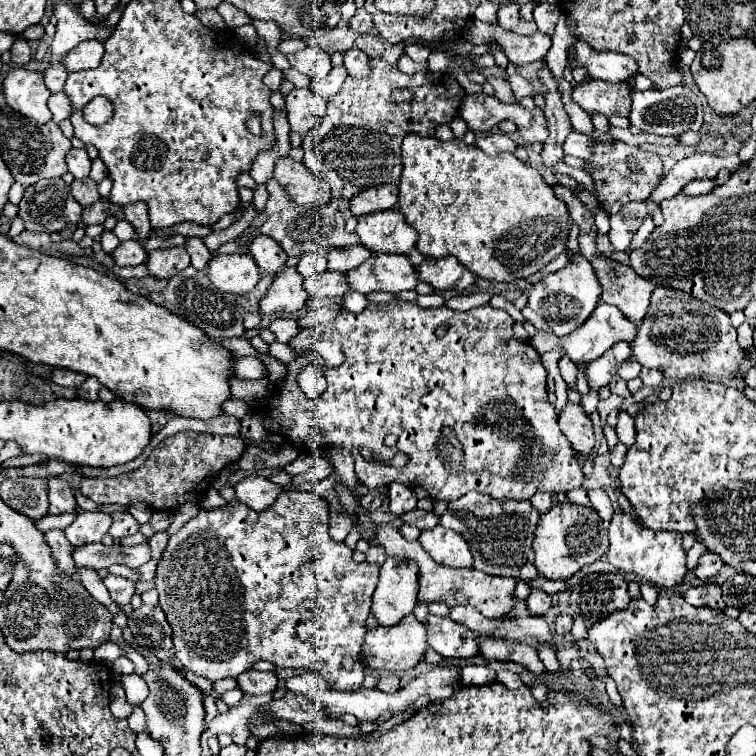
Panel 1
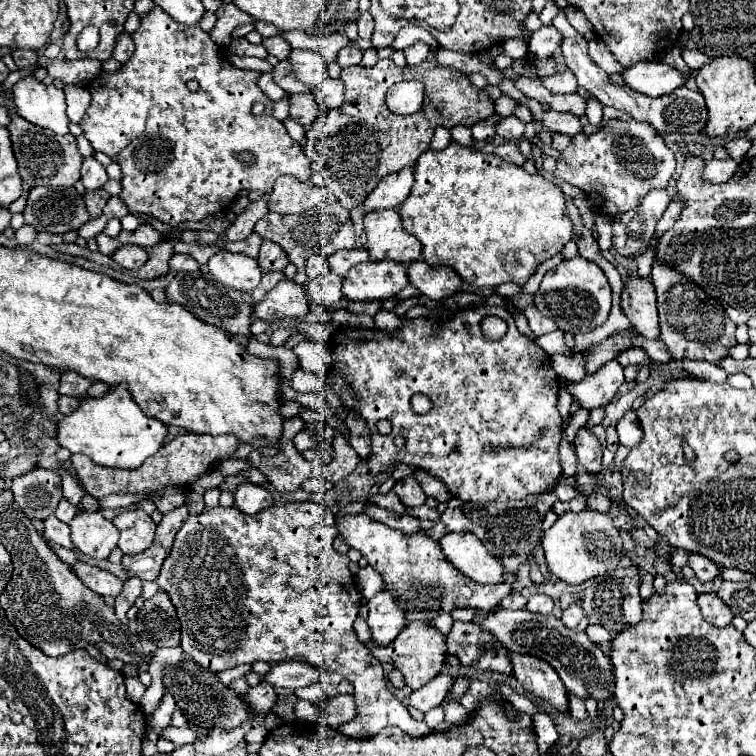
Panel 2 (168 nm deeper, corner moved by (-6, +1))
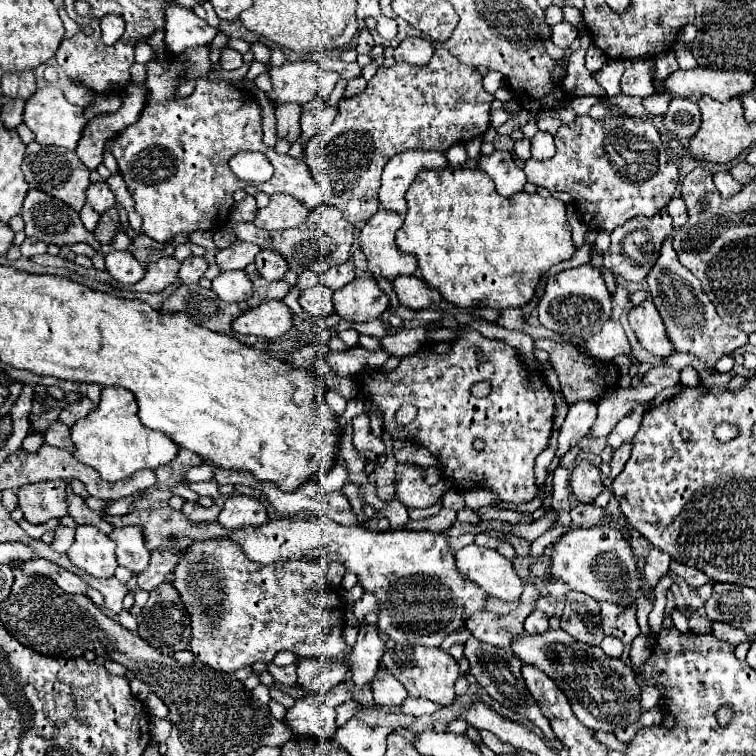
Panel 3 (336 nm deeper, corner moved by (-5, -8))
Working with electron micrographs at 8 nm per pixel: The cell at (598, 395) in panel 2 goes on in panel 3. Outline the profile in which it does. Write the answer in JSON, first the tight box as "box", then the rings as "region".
{"box":[557,403,597,457],"region":[[[571,403],[569,413],[561,425],[557,457],[563,457],[567,449],[575,447],[591,429],[597,419],[597,403]]]}

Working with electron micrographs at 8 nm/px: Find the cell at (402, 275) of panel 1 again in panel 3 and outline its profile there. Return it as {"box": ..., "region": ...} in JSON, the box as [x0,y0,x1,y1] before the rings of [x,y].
{"box":[333,275,389,321],"region":[[[371,275],[357,277],[333,293],[333,307],[347,321],[371,321],[389,307],[389,297]]]}

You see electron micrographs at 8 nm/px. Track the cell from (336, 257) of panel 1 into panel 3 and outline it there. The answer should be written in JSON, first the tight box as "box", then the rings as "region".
{"box":[321,261,355,291],"region":[[[351,261],[343,263],[343,265],[335,265],[331,269],[327,269],[323,275],[321,275],[323,283],[331,289],[331,291],[337,291],[341,287],[345,287],[349,281],[355,279],[355,265]]]}

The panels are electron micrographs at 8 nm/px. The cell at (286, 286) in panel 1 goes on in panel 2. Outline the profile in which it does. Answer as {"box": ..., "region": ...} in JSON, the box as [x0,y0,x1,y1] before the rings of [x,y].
{"box":[254,280,308,322],"region":[[[292,280],[278,282],[258,304],[254,304],[254,316],[266,322],[282,318],[302,318],[308,312],[308,296],[304,288]]]}

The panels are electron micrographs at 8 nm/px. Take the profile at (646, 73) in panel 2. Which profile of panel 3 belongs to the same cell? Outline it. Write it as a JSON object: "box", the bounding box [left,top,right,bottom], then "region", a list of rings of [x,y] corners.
{"box":[661,67,755,101],"region":[[[697,67],[691,71],[675,71],[663,83],[661,95],[675,97],[701,97],[711,95],[719,101],[743,95],[755,87],[755,75],[745,71],[713,71],[707,67]]]}

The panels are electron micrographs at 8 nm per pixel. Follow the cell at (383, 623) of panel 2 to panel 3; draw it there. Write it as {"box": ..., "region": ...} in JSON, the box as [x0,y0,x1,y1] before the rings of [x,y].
{"box":[351,625,387,687],"region":[[[377,625],[375,627],[359,627],[357,643],[351,649],[351,681],[357,687],[363,687],[375,677],[375,671],[381,665],[381,657],[385,655],[387,641],[381,637]]]}

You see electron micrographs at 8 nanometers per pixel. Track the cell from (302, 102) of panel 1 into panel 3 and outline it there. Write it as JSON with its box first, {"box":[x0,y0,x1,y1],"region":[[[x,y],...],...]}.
{"box":[275,103,301,143],"region":[[[283,103],[275,109],[277,115],[277,135],[295,143],[301,131],[301,105],[297,103]]]}

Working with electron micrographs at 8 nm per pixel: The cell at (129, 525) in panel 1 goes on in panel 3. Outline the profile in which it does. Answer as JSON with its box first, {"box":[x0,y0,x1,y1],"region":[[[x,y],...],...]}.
{"box":[109,525,149,573],"region":[[[129,525],[129,527],[117,527],[109,535],[117,543],[117,561],[119,565],[131,569],[133,573],[143,571],[149,565],[149,551],[145,547],[147,541],[143,541],[143,527]]]}

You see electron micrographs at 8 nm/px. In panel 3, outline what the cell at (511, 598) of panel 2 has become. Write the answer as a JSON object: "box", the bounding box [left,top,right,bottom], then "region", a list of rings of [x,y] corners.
{"box":[441,625,471,650],"region":[[[462,625],[458,630],[451,633],[444,639],[441,647],[448,650],[453,644],[464,644],[471,637],[471,633],[464,625]]]}

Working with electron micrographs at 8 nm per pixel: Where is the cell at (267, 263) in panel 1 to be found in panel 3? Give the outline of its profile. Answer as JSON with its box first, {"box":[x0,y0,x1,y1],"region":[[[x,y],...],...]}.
{"box":[255,251,289,281],"region":[[[259,251],[259,255],[255,257],[255,265],[257,265],[257,271],[261,277],[265,277],[267,281],[279,281],[283,279],[285,271],[289,269],[287,261],[275,253],[275,251]]]}

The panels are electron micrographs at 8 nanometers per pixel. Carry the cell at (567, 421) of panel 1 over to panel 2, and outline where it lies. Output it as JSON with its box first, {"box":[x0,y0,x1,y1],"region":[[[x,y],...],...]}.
{"box":[574,428,602,474],"region":[[[580,428],[578,438],[574,442],[574,450],[576,450],[576,456],[578,456],[578,464],[586,472],[598,474],[602,470],[602,450],[600,450],[596,436],[590,434],[590,430]]]}

